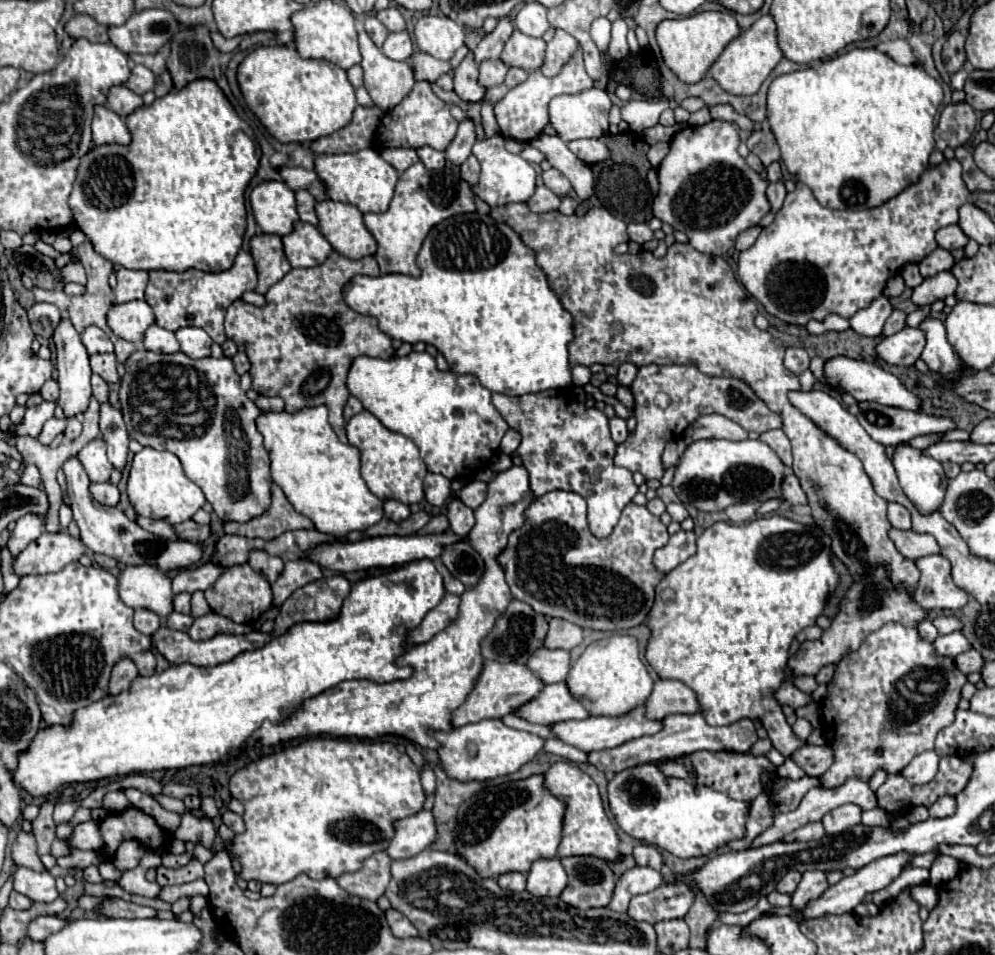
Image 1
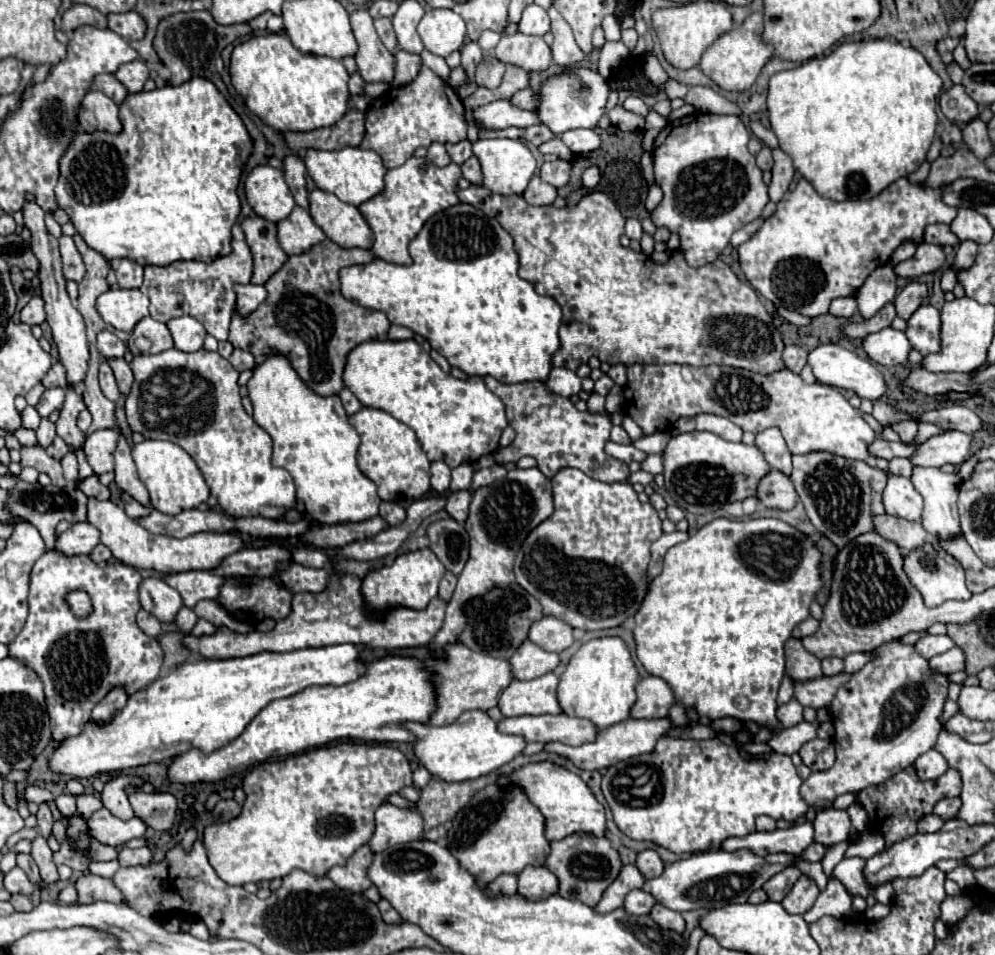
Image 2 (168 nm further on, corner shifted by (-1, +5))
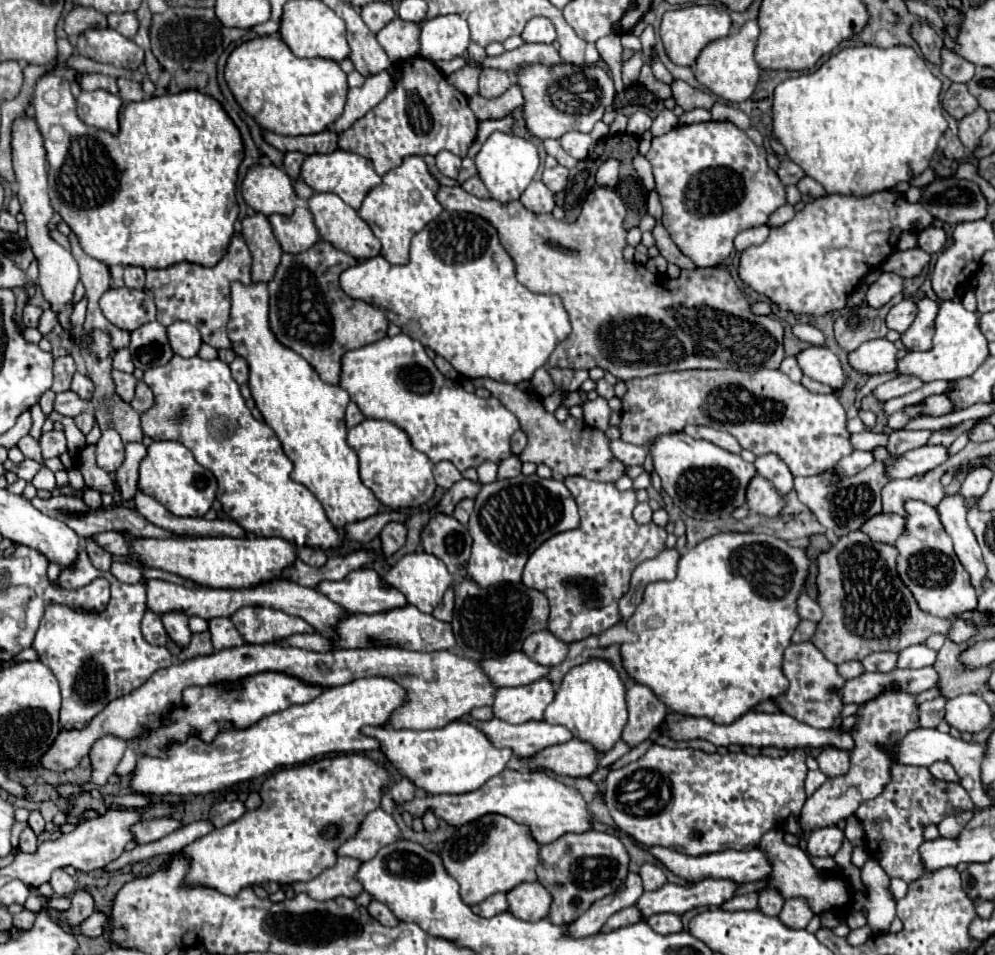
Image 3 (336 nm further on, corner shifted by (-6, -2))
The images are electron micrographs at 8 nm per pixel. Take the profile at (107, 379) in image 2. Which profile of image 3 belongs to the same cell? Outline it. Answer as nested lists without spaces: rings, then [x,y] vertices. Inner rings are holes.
[[[112,369],[112,379],[116,383],[116,393],[126,401],[130,403],[132,397],[134,397],[134,385],[136,385],[136,379],[124,371],[118,371],[118,369]]]

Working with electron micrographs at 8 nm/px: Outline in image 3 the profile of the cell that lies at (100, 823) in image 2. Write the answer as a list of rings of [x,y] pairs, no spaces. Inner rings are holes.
[[[150,819],[144,823],[136,823],[136,827],[132,827],[132,841],[138,845],[146,845],[162,839],[164,835],[176,831],[178,827],[180,823],[174,819]]]

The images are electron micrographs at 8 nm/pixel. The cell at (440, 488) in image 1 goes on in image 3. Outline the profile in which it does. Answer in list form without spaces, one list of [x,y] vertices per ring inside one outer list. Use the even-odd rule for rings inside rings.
[[[442,461],[442,463],[434,465],[434,479],[436,479],[438,487],[450,489],[454,483],[458,483],[462,479],[462,475],[450,461]]]

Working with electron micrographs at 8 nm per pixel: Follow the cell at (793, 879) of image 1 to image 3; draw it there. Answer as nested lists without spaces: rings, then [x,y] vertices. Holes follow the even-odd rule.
[[[764,889],[760,895],[762,895],[760,897],[760,911],[762,913],[766,913],[766,915],[778,915],[782,911],[786,899],[780,895],[778,889]]]

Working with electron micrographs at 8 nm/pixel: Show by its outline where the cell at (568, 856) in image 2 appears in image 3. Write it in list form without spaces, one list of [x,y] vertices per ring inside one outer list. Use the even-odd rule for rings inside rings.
[[[588,831],[582,835],[562,835],[550,845],[540,849],[542,863],[538,865],[538,881],[552,893],[552,923],[572,923],[582,913],[590,909],[590,905],[610,893],[614,893],[626,879],[628,873],[628,853],[620,839],[612,833],[604,831]]]

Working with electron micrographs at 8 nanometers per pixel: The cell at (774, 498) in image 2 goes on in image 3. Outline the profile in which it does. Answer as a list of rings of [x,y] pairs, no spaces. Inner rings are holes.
[[[756,475],[748,485],[746,503],[748,503],[752,513],[766,515],[766,517],[776,517],[784,509],[784,495],[780,495],[772,487],[772,483],[768,483],[768,479]]]

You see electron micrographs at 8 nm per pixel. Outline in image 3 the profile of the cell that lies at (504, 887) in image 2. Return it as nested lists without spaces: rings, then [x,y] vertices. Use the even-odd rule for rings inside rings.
[[[494,893],[490,895],[486,901],[478,903],[472,907],[480,917],[492,917],[498,913],[508,911],[508,901],[506,901],[506,893]]]

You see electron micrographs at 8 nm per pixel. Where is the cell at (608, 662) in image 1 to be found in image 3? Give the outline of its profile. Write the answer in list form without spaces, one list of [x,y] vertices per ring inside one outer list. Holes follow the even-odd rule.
[[[592,659],[582,665],[572,667],[564,677],[556,699],[548,705],[544,719],[548,723],[566,725],[574,737],[592,743],[602,753],[610,751],[614,743],[622,737],[622,731],[628,723],[626,711],[626,683],[614,665],[606,659]]]

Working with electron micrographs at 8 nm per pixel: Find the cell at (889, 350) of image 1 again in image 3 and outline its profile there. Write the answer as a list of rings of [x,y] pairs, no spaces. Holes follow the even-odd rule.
[[[872,339],[868,343],[862,343],[856,351],[852,351],[848,355],[848,361],[854,369],[866,375],[888,373],[888,371],[896,371],[898,349],[888,339]]]

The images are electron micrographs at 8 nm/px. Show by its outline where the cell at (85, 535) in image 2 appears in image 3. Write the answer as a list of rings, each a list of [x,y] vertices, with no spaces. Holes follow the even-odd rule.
[[[116,531],[96,533],[90,539],[96,539],[96,543],[100,543],[100,547],[104,547],[114,557],[126,557],[128,555],[128,541],[124,539],[124,535],[116,533]]]

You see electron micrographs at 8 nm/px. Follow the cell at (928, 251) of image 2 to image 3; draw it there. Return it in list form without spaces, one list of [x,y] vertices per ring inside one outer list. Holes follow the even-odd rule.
[[[914,247],[908,251],[898,249],[882,263],[882,271],[890,271],[900,277],[916,277],[922,273],[922,269],[928,263],[930,263],[930,255],[920,247]]]

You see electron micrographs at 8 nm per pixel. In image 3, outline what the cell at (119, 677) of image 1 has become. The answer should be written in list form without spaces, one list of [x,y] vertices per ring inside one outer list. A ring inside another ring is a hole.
[[[104,735],[92,745],[92,749],[90,749],[92,783],[106,785],[108,777],[114,773],[116,765],[120,763],[126,747],[128,747],[128,741],[116,737],[116,735]]]

